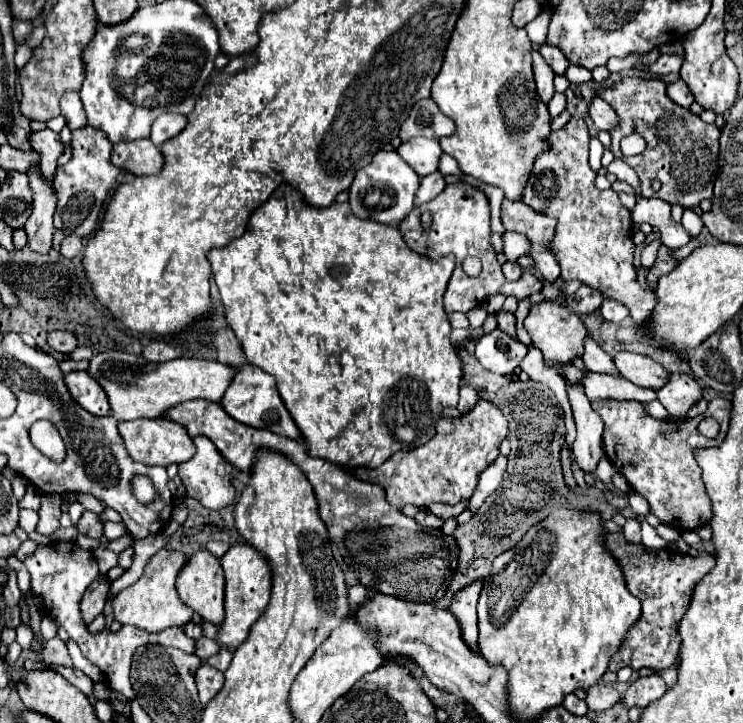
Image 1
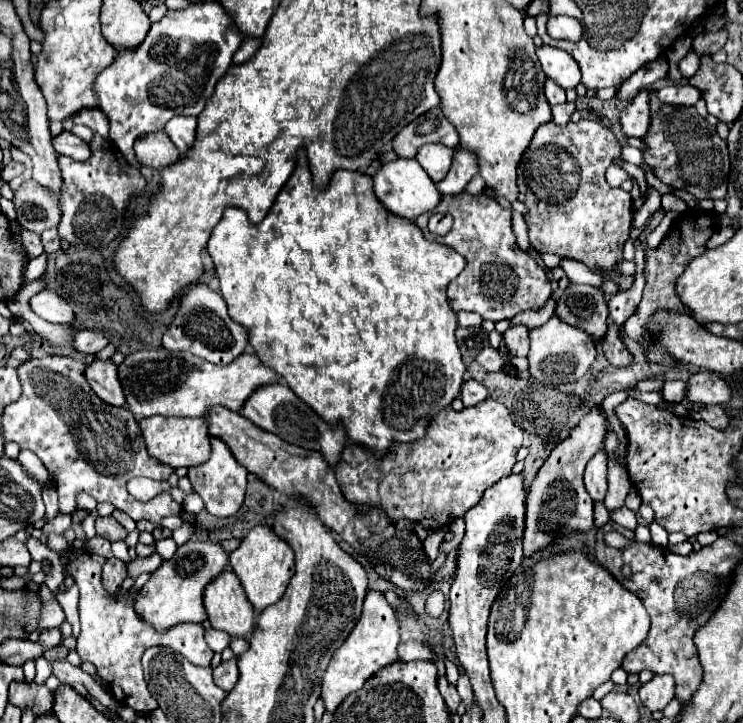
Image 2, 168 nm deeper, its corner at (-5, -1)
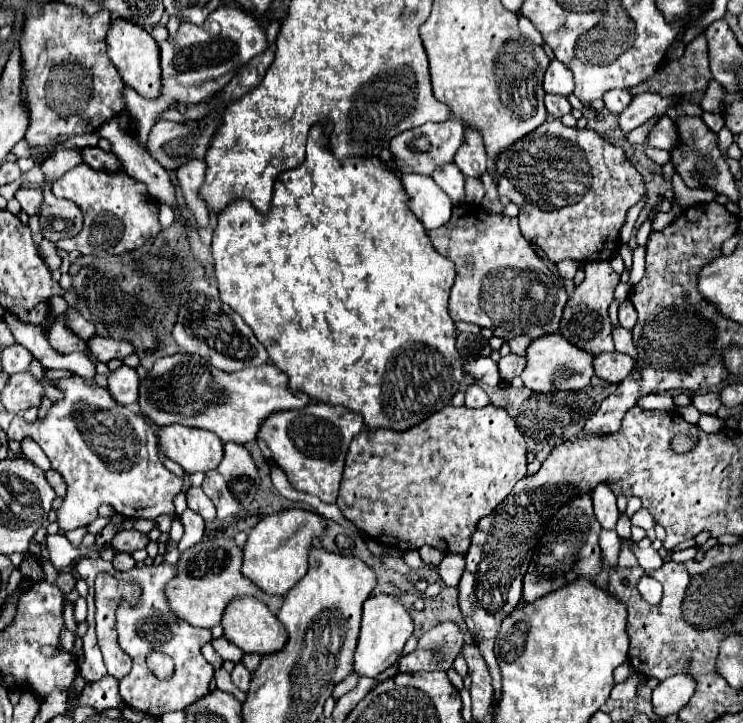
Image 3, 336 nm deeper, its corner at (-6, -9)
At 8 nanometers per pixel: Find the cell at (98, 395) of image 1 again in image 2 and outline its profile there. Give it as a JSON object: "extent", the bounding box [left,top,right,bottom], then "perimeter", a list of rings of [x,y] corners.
{"extent":[86,360,124,406],"perimeter":[[[96,360],[86,366],[86,378],[92,390],[112,406],[124,406],[124,390],[118,380],[118,366],[112,360]]]}

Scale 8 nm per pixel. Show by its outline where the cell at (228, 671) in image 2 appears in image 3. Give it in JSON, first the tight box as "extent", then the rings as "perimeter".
{"extent":[231,664,251,692],"perimeter":[[[235,664],[235,668],[233,668],[233,672],[231,672],[231,682],[239,688],[239,690],[243,690],[243,692],[247,692],[247,688],[249,688],[249,682],[251,682],[251,672],[243,666],[243,664]]]}

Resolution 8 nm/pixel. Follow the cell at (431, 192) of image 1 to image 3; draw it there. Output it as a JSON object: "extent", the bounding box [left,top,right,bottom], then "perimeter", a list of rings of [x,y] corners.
{"extent":[453,126,487,178],"perimeter":[[[469,126],[465,128],[463,146],[457,150],[453,162],[467,178],[481,178],[481,174],[487,170],[487,154],[477,130]]]}

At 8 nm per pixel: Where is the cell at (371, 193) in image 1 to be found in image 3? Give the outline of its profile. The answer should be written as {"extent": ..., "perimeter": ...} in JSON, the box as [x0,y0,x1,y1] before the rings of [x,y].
{"extent":[401,174,453,230],"perimeter":[[[403,174],[401,184],[405,194],[409,194],[409,208],[421,220],[427,230],[441,228],[449,216],[453,202],[451,198],[435,184],[431,176],[425,174]]]}

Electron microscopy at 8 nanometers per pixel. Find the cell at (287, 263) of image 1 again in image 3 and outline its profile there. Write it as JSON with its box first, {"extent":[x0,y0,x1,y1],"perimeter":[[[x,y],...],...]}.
{"extent":[211,126,463,432],"perimeter":[[[313,126],[307,136],[305,160],[299,166],[287,170],[285,174],[279,174],[275,182],[271,210],[267,214],[259,214],[255,212],[251,202],[241,202],[241,200],[231,202],[217,216],[211,254],[213,254],[215,276],[221,292],[221,302],[231,306],[231,310],[235,310],[255,332],[259,342],[267,346],[269,362],[275,364],[279,370],[283,370],[283,374],[287,374],[291,388],[303,390],[309,398],[315,398],[317,402],[325,402],[331,406],[337,404],[361,414],[367,430],[387,428],[397,432],[405,432],[411,426],[423,422],[433,412],[451,404],[451,398],[457,394],[459,384],[463,380],[463,364],[455,348],[457,328],[451,316],[447,314],[447,298],[455,282],[455,264],[449,258],[443,258],[431,246],[427,230],[407,206],[407,194],[403,192],[401,180],[395,174],[391,174],[381,164],[379,158],[335,160],[333,154],[327,152],[327,138],[323,128]]]}

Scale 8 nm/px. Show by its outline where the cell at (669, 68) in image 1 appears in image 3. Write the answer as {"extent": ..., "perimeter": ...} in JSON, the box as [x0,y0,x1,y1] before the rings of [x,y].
{"extent":[603,90,633,114],"perimeter":[[[611,90],[603,96],[603,102],[611,112],[621,114],[621,110],[625,110],[631,104],[631,98],[633,94],[629,90]]]}

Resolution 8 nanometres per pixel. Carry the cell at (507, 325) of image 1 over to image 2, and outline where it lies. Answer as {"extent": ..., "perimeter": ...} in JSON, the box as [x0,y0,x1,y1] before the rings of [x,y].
{"extent":[504,326,528,356],"perimeter":[[[514,326],[504,332],[506,348],[512,356],[528,356],[528,328]]]}

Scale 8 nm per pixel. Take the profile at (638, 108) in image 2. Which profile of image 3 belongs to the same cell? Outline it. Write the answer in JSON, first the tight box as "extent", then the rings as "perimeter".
{"extent":[647,116,677,150],"perimeter":[[[663,116],[655,122],[655,126],[647,134],[647,146],[671,150],[677,146],[677,130],[675,122],[669,116]]]}

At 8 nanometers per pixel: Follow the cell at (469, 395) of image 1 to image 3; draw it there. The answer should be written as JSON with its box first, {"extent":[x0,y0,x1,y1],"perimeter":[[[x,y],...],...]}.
{"extent":[465,384,489,408],"perimeter":[[[469,384],[465,390],[465,406],[467,408],[483,408],[487,404],[489,404],[487,394],[477,384]]]}

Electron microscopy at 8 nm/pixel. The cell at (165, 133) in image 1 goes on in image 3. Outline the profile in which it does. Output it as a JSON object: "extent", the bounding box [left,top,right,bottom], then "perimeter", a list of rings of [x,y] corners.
{"extent":[177,158,209,226],"perimeter":[[[191,158],[191,162],[183,164],[181,168],[177,168],[177,180],[179,186],[183,190],[183,196],[189,204],[189,208],[193,210],[193,216],[197,220],[199,226],[207,226],[209,224],[209,210],[203,204],[203,200],[199,198],[199,186],[203,184],[203,174],[205,174],[205,162]]]}

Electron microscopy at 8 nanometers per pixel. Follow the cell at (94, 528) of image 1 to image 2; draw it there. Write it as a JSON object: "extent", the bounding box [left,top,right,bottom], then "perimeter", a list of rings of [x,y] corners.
{"extent":[96,516,128,542],"perimeter":[[[106,516],[106,518],[96,518],[96,532],[98,536],[104,536],[108,538],[110,542],[116,542],[116,540],[124,540],[128,536],[128,532],[124,530],[124,526],[120,522],[116,522],[112,516]]]}

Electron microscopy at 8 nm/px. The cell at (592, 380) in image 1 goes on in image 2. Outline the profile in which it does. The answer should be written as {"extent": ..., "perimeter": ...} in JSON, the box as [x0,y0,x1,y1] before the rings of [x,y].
{"extent":[664,380,686,402],"perimeter":[[[666,380],[666,386],[664,386],[664,400],[666,402],[682,402],[684,396],[686,396],[686,382],[682,380]]]}

